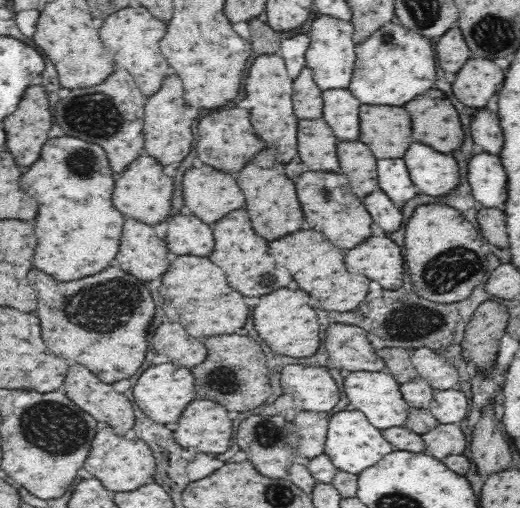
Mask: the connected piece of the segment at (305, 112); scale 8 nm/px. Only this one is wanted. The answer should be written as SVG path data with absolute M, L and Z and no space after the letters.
M304 67L293 82L293 110L298 118L320 118L322 116L322 90L312 78L312 69Z

